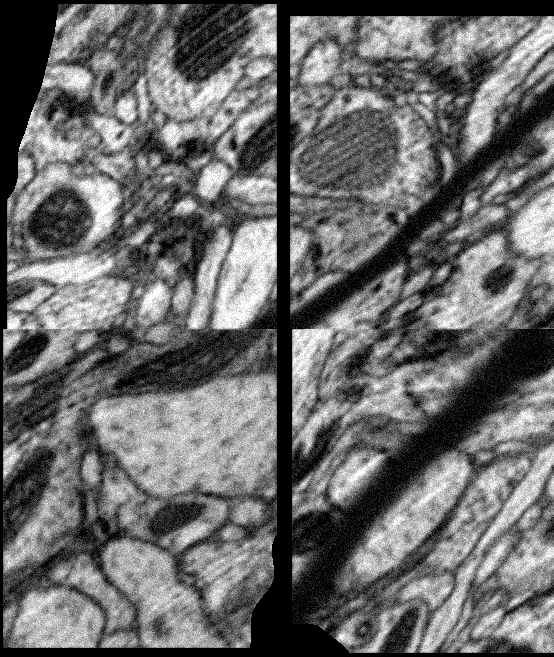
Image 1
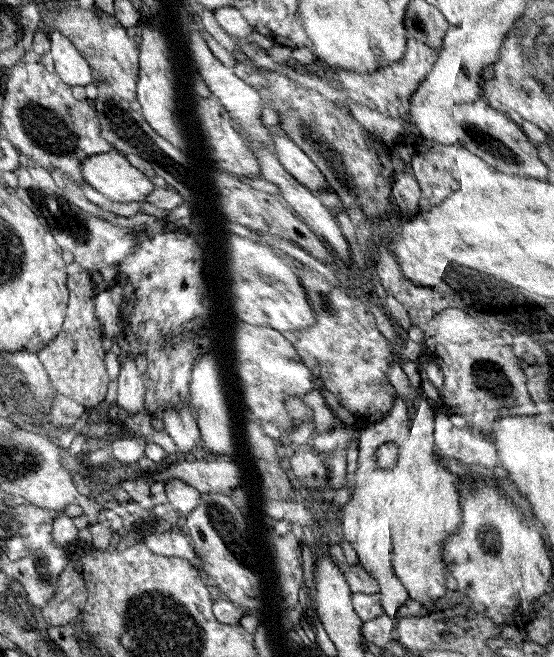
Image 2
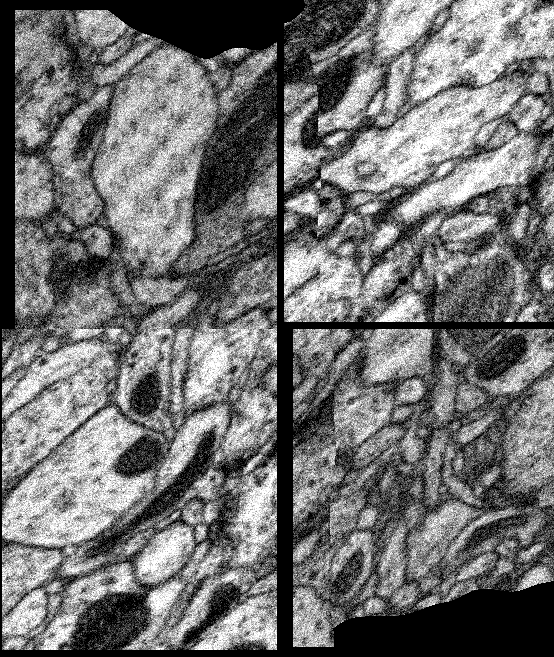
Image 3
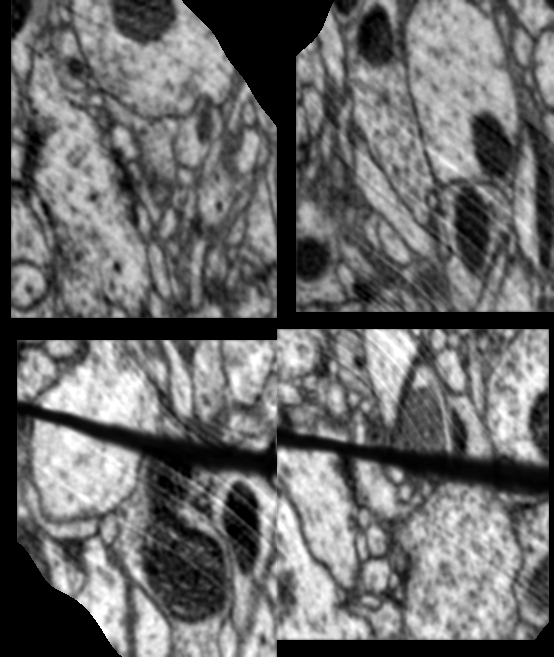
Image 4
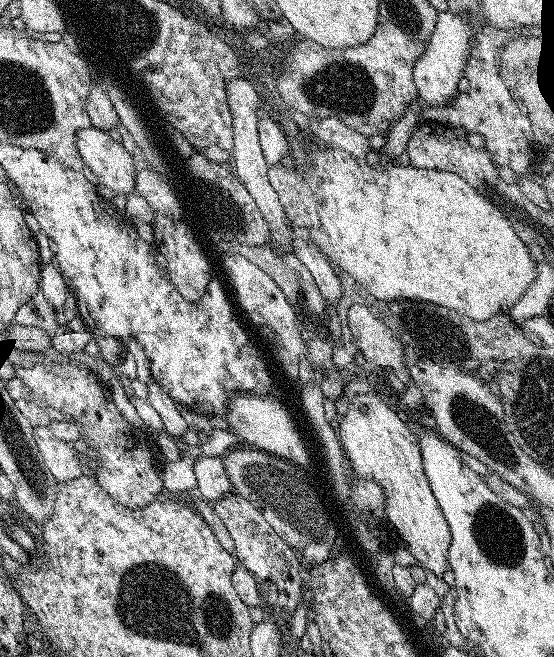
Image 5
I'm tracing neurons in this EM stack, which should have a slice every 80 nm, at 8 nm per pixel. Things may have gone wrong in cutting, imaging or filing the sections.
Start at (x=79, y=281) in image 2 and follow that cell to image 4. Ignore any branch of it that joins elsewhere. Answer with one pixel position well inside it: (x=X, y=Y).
(x=157, y=137)

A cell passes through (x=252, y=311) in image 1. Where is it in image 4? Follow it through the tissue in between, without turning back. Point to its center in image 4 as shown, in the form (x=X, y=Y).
(x=390, y=345)

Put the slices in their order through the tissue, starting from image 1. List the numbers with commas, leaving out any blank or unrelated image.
1, 2, 3, 4, 5

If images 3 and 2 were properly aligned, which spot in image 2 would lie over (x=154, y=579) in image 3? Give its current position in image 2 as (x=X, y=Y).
(x=92, y=170)

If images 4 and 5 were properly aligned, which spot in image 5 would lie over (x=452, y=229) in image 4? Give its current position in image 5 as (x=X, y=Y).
(x=225, y=185)

